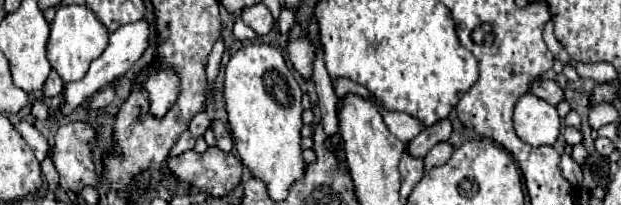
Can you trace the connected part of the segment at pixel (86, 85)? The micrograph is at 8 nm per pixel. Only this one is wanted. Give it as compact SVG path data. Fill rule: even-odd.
M139 20L139 22L133 22L133 24L125 24L121 26L119 30L115 30L111 36L109 36L109 46L105 48L105 52L91 62L89 66L89 72L77 80L77 82L69 82L65 84L65 106L63 106L63 114L71 114L77 106L81 106L87 98L91 98L95 92L99 92L101 88L113 84L117 78L121 78L123 74L129 72L129 68L141 58L141 54L149 48L149 22L147 20Z

